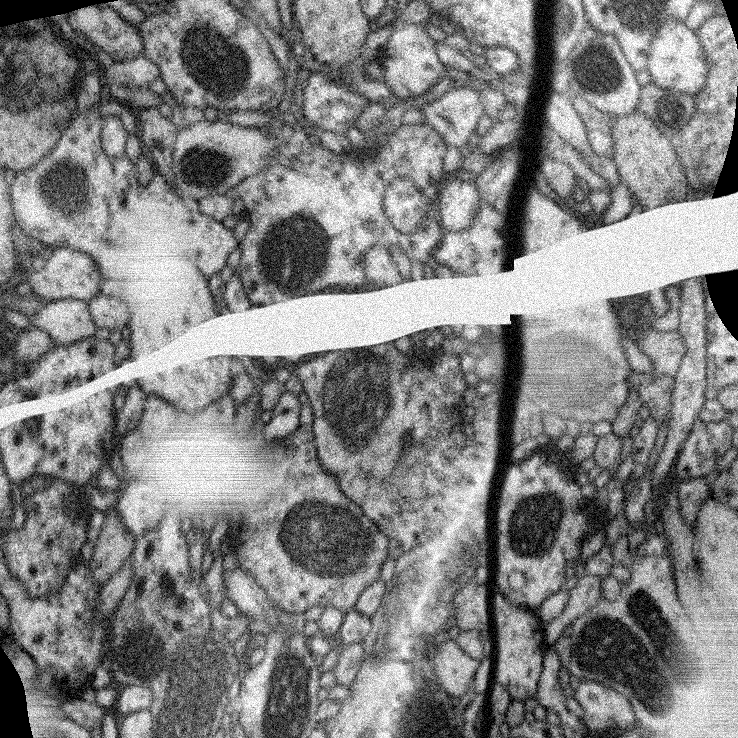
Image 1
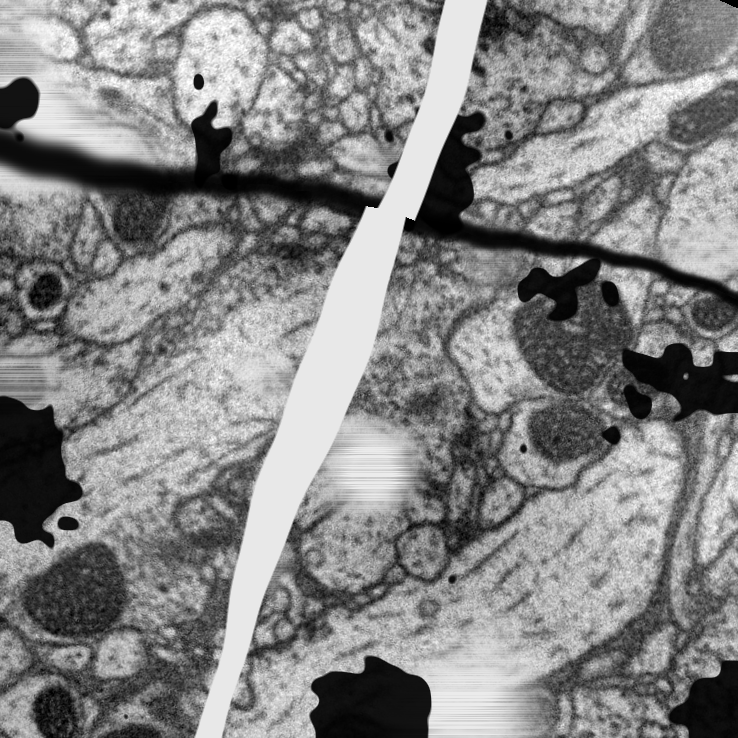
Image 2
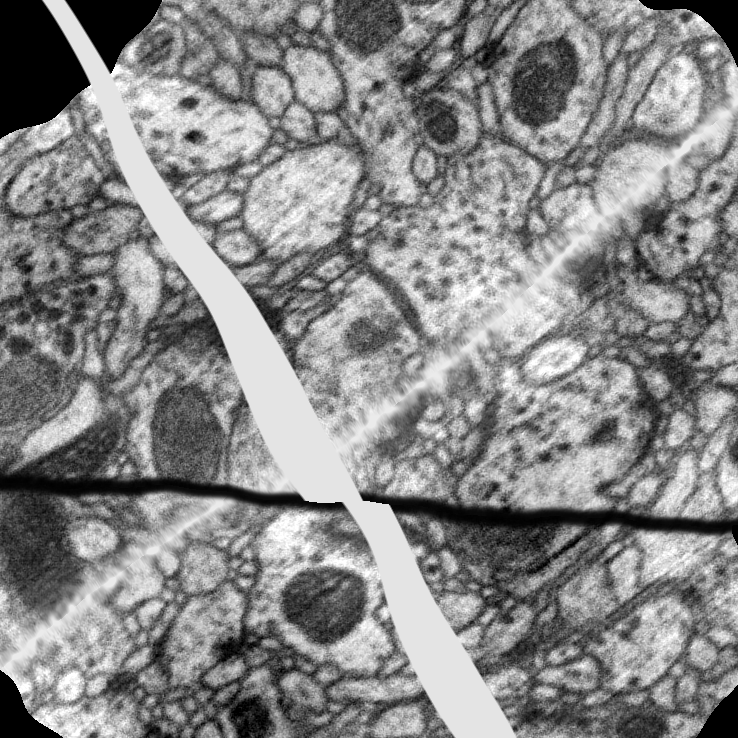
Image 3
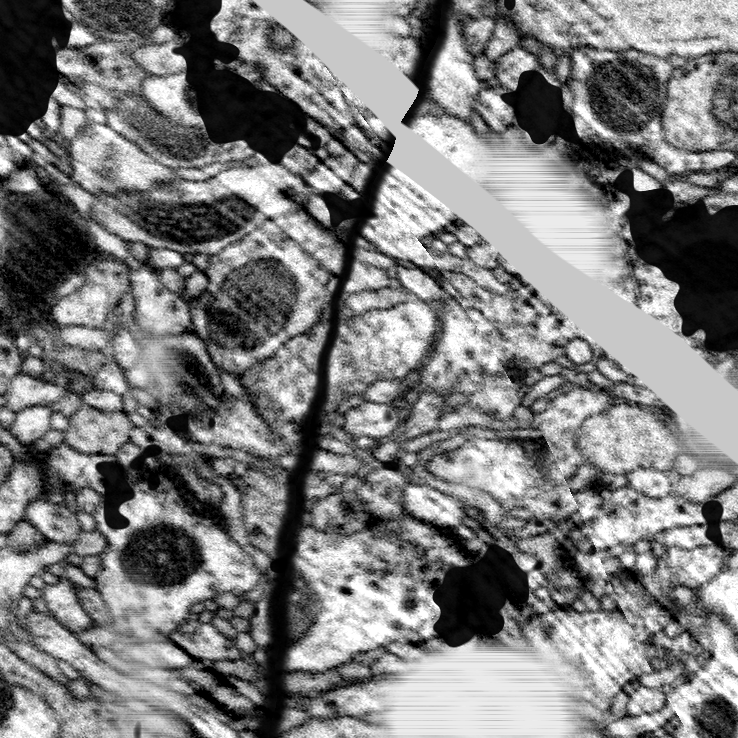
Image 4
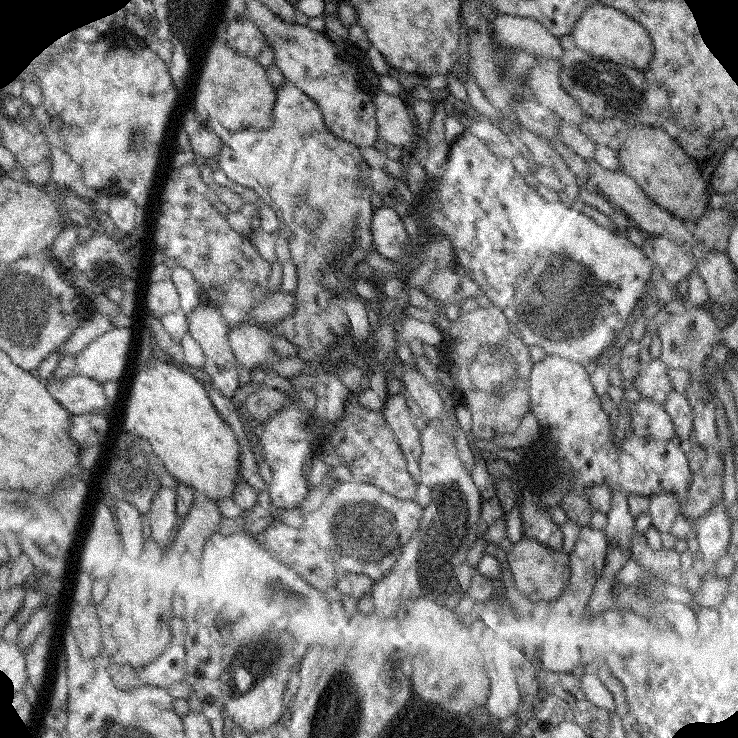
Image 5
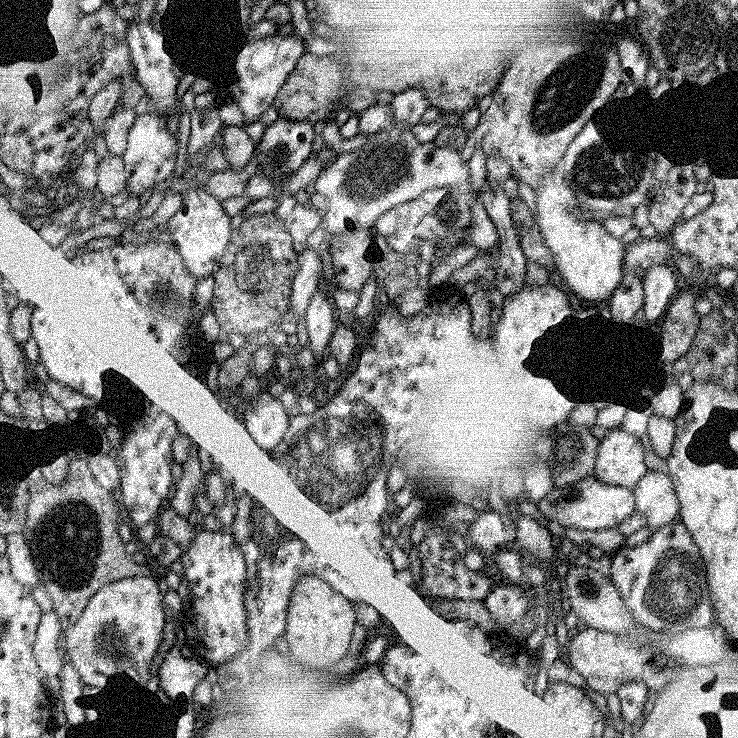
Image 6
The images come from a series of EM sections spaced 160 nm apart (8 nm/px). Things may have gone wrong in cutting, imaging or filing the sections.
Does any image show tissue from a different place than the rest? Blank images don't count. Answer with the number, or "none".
2

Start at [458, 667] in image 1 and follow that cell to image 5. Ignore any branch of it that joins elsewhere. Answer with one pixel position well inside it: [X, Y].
[560, 651]

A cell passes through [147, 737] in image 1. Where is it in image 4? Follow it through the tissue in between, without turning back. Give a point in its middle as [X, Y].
[163, 58]

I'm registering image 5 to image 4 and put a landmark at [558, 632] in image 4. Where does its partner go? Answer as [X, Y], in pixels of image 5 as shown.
[402, 45]

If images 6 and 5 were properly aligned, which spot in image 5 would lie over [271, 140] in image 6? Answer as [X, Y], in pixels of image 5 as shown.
[548, 508]

